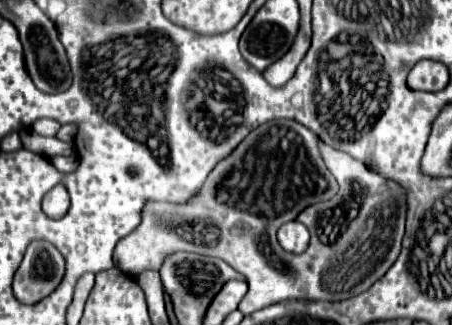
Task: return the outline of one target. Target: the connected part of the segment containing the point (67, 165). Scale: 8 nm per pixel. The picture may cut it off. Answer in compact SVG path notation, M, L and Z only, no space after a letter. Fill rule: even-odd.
M61 155L53 157L53 159L51 159L51 163L53 163L61 173L71 173L71 171L75 171L75 169L77 169L77 165L79 165L77 157L61 157Z

